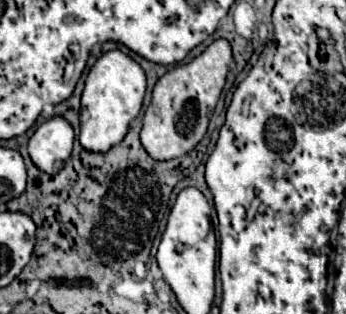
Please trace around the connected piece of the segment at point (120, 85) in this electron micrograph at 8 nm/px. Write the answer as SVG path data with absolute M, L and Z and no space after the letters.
M119 49L103 53L103 57L97 59L97 63L91 67L85 89L81 97L81 133L79 141L85 151L99 151L107 153L111 147L119 145L123 137L129 131L131 121L141 111L145 95L145 73L143 69L125 53Z

